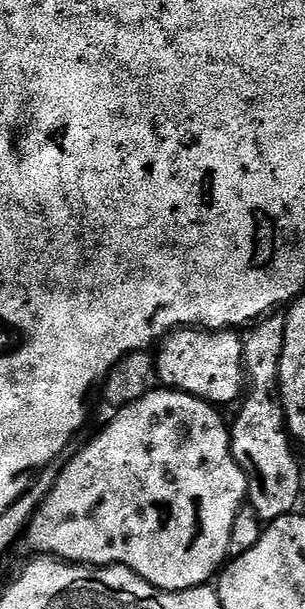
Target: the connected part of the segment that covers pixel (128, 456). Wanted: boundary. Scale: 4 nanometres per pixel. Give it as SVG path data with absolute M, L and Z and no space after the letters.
M158 387L152 389L143 399L130 405L120 406L117 413L65 466L61 474L55 477L51 491L43 499L36 513L30 519L28 528L23 534L23 544L33 555L48 555L75 565L100 567L102 565L126 565L135 575L139 575L156 589L165 589L169 593L178 593L194 589L200 585L209 585L218 576L219 570L226 564L231 543L231 527L235 527L235 515L247 501L247 479L245 473L235 463L231 451L230 426L221 418L222 410L216 405L192 397L189 393L180 393L177 389Z

